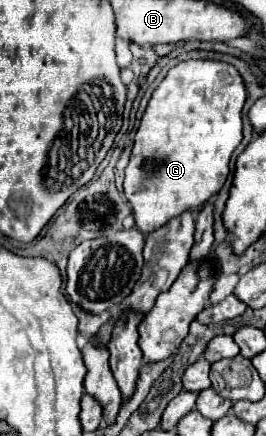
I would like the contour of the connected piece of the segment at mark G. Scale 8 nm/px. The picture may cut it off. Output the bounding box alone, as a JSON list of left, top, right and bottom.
[124,59,246,235]

